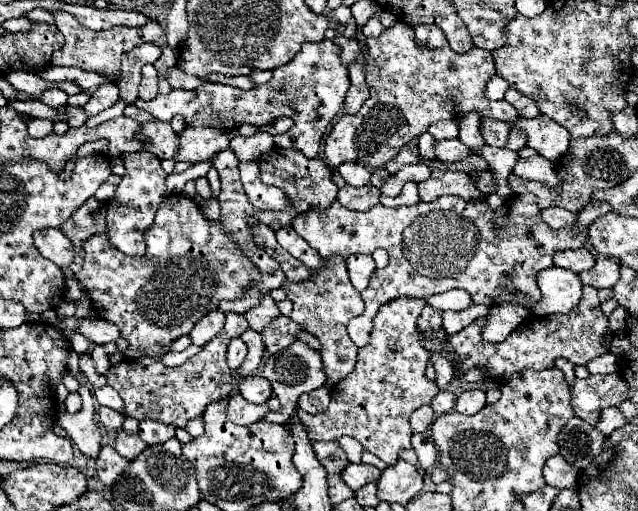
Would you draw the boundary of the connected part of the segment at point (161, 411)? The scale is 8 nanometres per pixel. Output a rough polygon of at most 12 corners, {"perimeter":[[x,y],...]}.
{"perimeter":[[222,331],[180,367],[152,357],[112,365],[124,415],[186,427],[230,393],[230,339]]}

